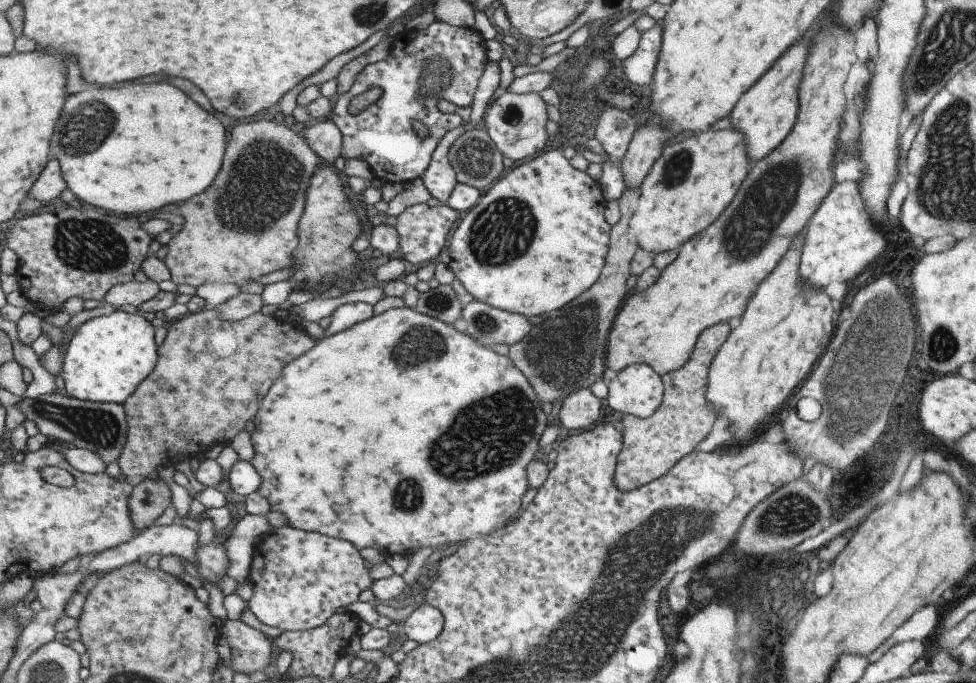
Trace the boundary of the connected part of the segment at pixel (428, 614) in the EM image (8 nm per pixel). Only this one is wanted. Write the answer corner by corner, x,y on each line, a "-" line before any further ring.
429,602
419,606
405,622
405,634
409,640
415,640
419,642
421,646
423,644
429,644
429,642
435,642
443,632
445,632
445,624
447,624
447,618
445,614
431,606

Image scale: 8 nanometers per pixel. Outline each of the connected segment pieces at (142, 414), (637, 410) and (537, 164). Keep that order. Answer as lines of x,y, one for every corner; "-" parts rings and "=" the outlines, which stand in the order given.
203,310
201,314
187,314
167,330
165,342
159,346
159,366
147,378
139,390
125,402
129,418
129,440
119,458
121,472
127,476
127,488
141,486
149,478
157,478
155,470
163,462
173,464
173,456
187,454
195,458
205,454
217,440
233,442
247,422
255,422
255,414
261,408
269,388
281,378
283,370
299,356
317,346
319,340
307,336
303,328
291,320
275,320
275,316
255,314
243,322
227,322
217,310
=
647,364
627,366
609,380
607,406
625,416
649,418
663,402
663,380
=
563,148
539,154
535,160
505,174
481,202
467,212
459,230
455,230
455,238
451,238
449,246
449,266
475,300
513,314
553,314
597,282
609,252
609,226
603,218
605,200
601,198
597,180
573,168
561,152

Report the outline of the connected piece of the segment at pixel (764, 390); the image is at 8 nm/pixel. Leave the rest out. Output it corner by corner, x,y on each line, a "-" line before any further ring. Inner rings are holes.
799,232
777,268
757,286
739,326
731,330
709,366
705,398
717,414
729,418
731,432
739,440
749,438
759,424
767,422
783,406
813,364
817,364
831,332
835,332
831,322
835,302
825,292
801,282
799,264
803,242
805,232

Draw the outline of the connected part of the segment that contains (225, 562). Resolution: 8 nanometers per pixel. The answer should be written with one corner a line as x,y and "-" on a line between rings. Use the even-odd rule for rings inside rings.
209,544
205,548
197,550
197,572
211,580
217,586
217,578
223,574
229,574
231,568
231,556
225,546
219,544

